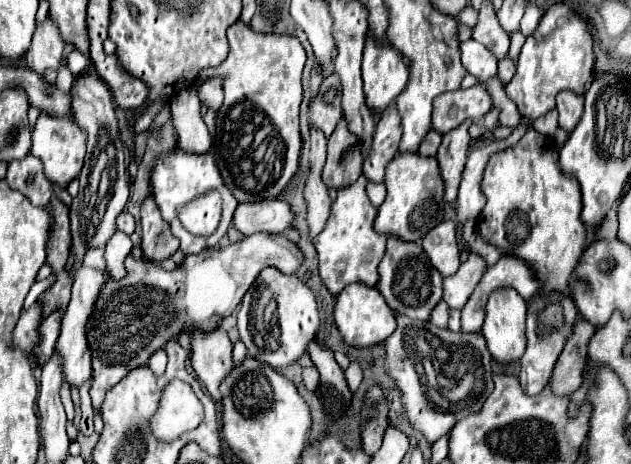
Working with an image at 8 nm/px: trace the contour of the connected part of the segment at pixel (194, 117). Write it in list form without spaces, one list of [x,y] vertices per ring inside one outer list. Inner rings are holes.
[[[193,87],[181,89],[171,99],[173,127],[177,133],[177,145],[189,153],[207,153],[213,139],[207,125],[201,119],[201,101]]]

